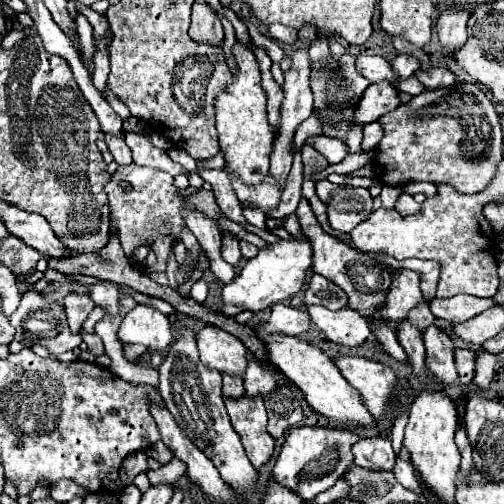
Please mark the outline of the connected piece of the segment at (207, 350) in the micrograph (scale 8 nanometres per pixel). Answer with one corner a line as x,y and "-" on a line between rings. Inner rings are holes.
207,326
197,334
197,348
201,362
223,374
241,376
247,368
247,348
233,334

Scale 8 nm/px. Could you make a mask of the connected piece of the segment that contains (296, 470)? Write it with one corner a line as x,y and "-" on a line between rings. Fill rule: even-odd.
317,426
293,428
287,440
283,442
283,448
273,466
271,478
277,484
301,496
305,502
309,502
317,494
329,490
337,482
337,478
351,468
353,464
351,444
357,442
357,438
363,438
363,434
359,436
357,432
351,432
351,430
329,430
329,428
317,428

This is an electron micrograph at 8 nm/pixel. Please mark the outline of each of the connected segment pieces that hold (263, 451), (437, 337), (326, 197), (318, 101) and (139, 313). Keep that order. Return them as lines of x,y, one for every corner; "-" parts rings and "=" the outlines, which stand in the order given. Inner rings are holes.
225,398
225,408
229,412
235,432
241,436
247,458
251,460
253,468
259,470
269,462
275,450
275,440
267,432
267,414
263,398
=
431,324
423,330
423,342
427,350
427,356
425,356
427,368
435,374
435,378
443,386
453,386
457,382
457,370
455,370
455,360
453,360
455,346
451,338
=
327,178
315,184
317,196
327,206
327,218
333,230
349,234
373,212
373,198
367,188
339,186
=
343,54
341,62
335,62
333,58
329,58
327,68
319,68
319,64
313,64
311,90
315,96
315,108
321,114
323,134
343,138
349,144
349,152
361,152
361,148
359,148
361,138
363,138
361,126
345,126
345,122
349,122
349,110
353,108
353,102
357,102
357,98
361,98
361,94
363,94
365,86
369,86
369,82
365,82
365,78
361,78
361,74
357,74
357,70
353,68
353,58
355,58
353,54
=
137,304
123,318
117,330
117,338
123,344
143,344
147,350
157,352
167,350
173,340
173,334
165,314
157,312
155,308

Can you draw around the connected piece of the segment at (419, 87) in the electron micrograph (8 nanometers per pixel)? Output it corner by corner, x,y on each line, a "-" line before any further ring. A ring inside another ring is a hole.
415,75
398,84
399,92
407,93
412,97
419,95
424,89
425,87
419,82

